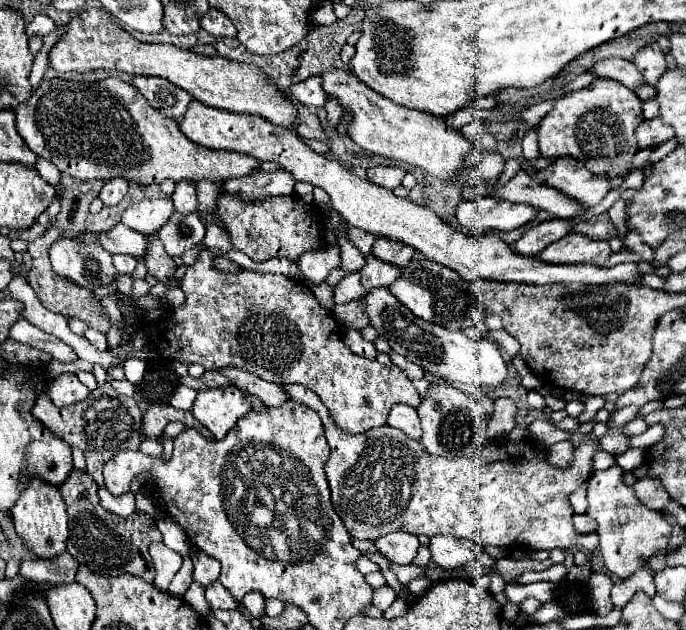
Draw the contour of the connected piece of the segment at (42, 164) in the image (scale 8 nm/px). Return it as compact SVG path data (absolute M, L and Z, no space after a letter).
M40 158L40 160L38 160L38 174L40 174L48 184L52 184L52 186L56 188L56 196L58 196L58 192L60 192L60 178L62 178L62 174L58 172L58 168L54 168L54 164L50 164L48 160Z

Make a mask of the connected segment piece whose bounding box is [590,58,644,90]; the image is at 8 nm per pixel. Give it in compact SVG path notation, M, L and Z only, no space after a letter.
M606 58L606 60L600 60L600 62L596 62L590 68L590 72L594 76L600 76L600 78L610 78L610 80L622 82L630 90L636 90L638 86L644 84L642 74L638 72L638 68L630 60L622 60L622 58Z

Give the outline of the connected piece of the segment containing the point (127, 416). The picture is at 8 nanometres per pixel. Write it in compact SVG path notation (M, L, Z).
M110 382L104 386L96 388L94 392L88 394L86 400L74 404L74 406L64 406L58 408L48 396L38 396L32 406L32 416L42 422L52 434L62 438L66 444L72 448L80 448L86 456L86 470L88 474L96 480L98 486L104 486L102 480L102 464L108 462L118 450L138 450L140 438L140 410L134 398L126 398L118 394Z

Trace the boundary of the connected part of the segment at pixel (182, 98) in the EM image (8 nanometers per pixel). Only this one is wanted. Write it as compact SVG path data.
M136 76L134 86L148 102L152 102L156 110L160 110L164 116L170 116L174 120L182 120L182 116L188 110L188 104L194 100L182 88L154 76L144 76L144 78Z

